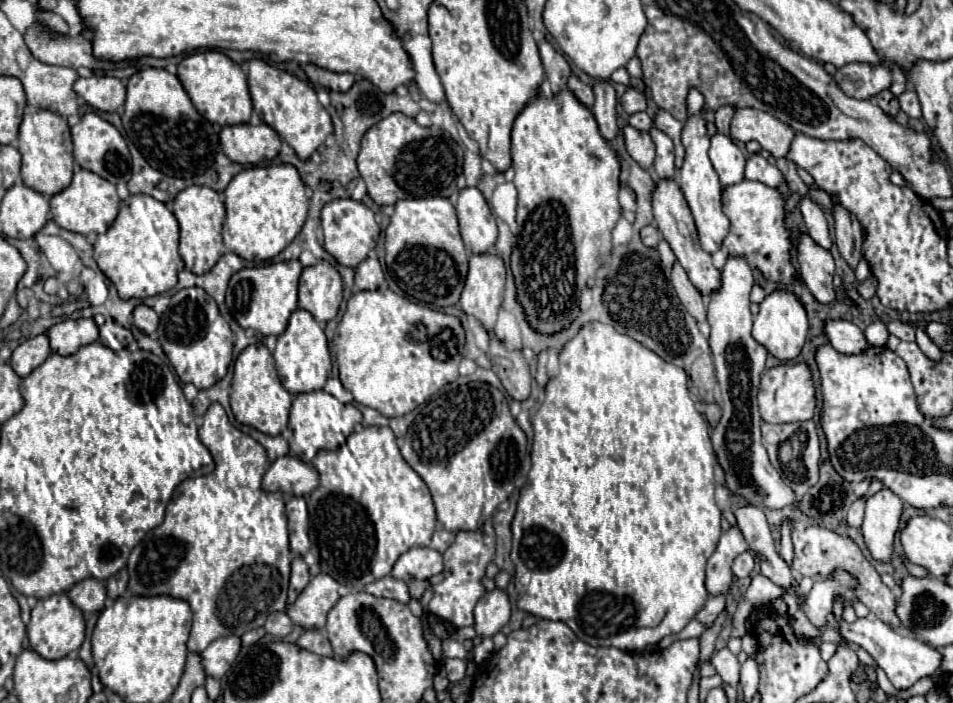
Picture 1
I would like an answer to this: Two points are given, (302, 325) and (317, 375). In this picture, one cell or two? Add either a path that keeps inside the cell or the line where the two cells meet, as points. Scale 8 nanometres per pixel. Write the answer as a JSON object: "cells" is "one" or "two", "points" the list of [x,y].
{"cells":"one","points":[[310,336],[318,361],[318,375]]}

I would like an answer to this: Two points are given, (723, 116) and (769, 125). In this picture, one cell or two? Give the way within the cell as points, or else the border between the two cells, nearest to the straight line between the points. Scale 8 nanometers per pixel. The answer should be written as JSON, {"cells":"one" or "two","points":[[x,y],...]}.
{"cells":"two","points":[[730,135],[730,123],[733,119],[733,116],[735,115],[736,108]]}

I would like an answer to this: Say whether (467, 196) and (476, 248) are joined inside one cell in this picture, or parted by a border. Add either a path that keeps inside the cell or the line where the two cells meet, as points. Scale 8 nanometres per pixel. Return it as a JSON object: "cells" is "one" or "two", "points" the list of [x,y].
{"cells":"one","points":[[477,221],[474,241]]}

